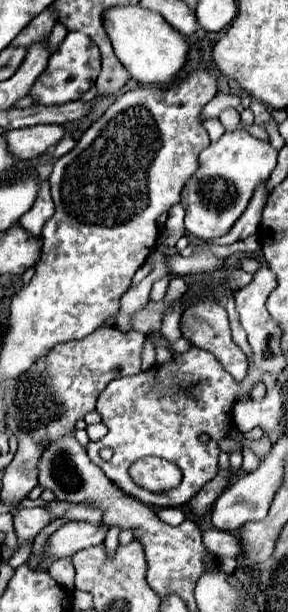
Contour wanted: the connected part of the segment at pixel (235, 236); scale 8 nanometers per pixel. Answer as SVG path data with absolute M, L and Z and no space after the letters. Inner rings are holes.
M266 181L260 183L260 187L256 187L254 191L254 197L250 199L244 215L240 215L240 219L234 223L234 227L222 235L220 239L216 239L214 243L216 245L228 245L228 243L234 243L234 241L240 241L240 239L246 239L248 235L254 235L258 233L258 227L260 227L260 219L262 219L262 209L268 201L268 189L266 189Z

